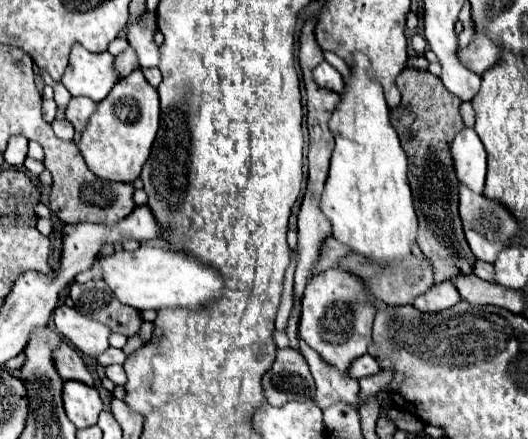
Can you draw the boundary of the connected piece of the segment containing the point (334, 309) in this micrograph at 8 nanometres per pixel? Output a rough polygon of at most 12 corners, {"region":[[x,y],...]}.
{"region":[[309,279],[301,339],[341,375],[367,353],[375,307],[363,283]]}

